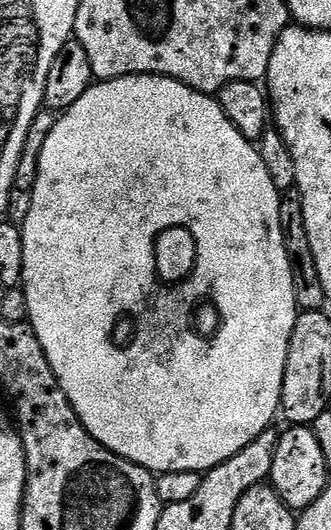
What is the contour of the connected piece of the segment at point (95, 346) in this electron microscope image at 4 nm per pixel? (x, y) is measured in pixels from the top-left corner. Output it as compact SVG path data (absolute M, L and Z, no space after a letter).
M120 76L117 80L101 80L93 83L92 87L86 90L86 94L82 94L82 98L78 98L78 102L74 102L74 106L67 108L57 119L56 125L52 127L42 146L36 177L32 183L30 214L26 214L20 228L22 234L22 278L20 282L28 307L27 323L31 324L38 342L42 342L42 350L46 354L66 398L74 406L82 426L86 426L88 433L98 442L102 442L102 446L106 446L106 450L110 450L138 466L147 468L153 474L177 472L178 470L190 470L203 474L214 466L234 458L234 454L238 454L238 450L250 446L250 442L254 442L254 438L258 438L273 427L272 419L277 419L280 411L282 378L286 370L290 334L294 330L294 322L298 315L290 258L286 254L286 246L282 242L282 226L278 222L281 195L281 189L274 186L274 180L270 178L270 172L266 170L266 162L262 162L259 147L242 134L238 134L238 130L234 130L230 118L226 118L226 114L222 110L219 99L213 98L209 93L194 90L177 80L171 80L168 76Z

